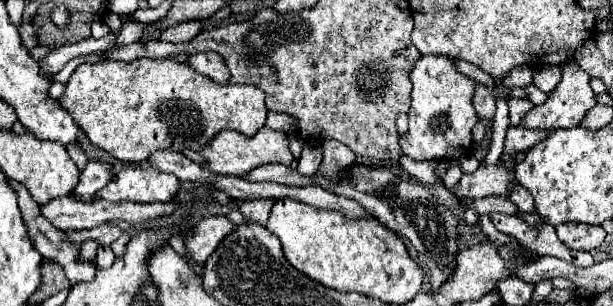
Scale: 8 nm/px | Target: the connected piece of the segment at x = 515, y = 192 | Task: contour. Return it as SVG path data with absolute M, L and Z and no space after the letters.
M522 186L512 188L512 194L508 196L508 200L514 202L514 204L518 206L518 210L524 212L524 214L532 214L532 212L534 212L534 198L532 198L530 192L526 192L526 188L522 188Z

